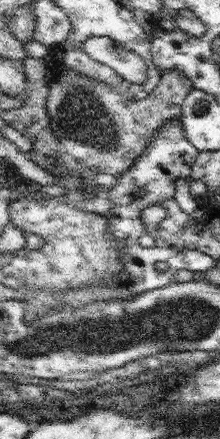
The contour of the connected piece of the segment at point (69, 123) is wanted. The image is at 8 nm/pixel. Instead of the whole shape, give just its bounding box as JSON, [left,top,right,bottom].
[45,66,192,176]

